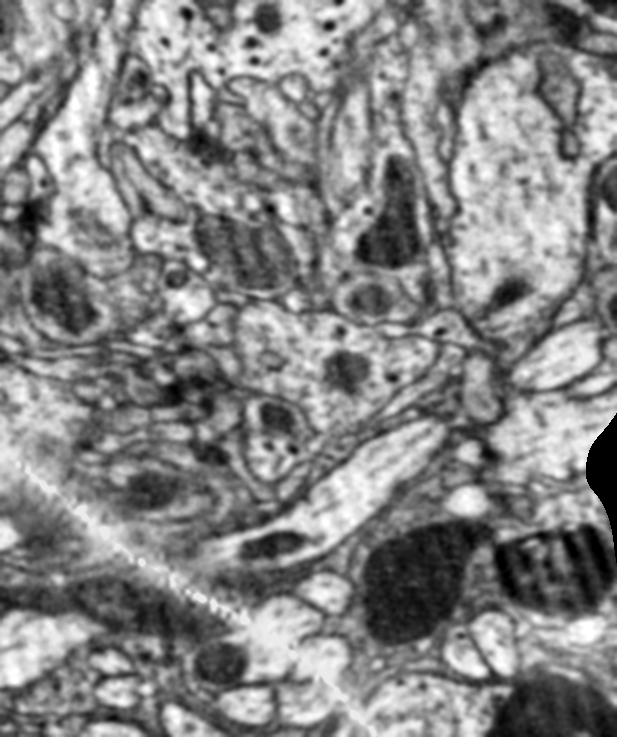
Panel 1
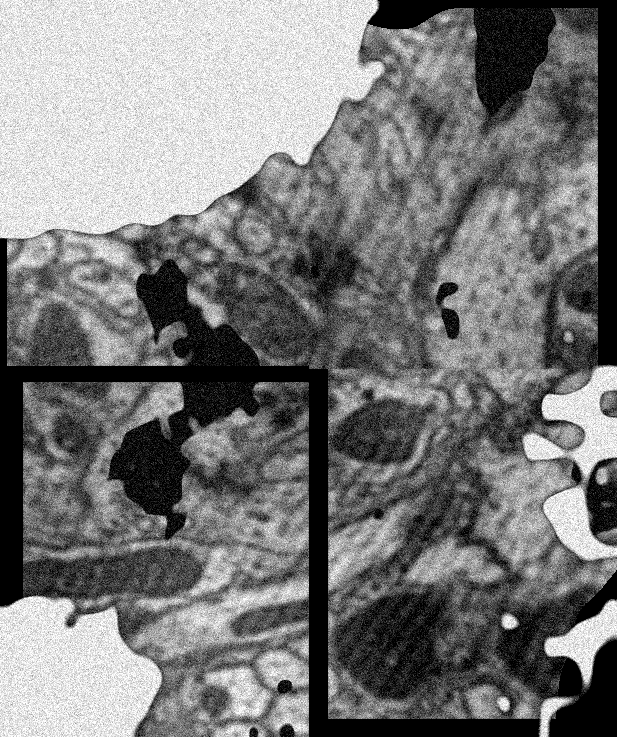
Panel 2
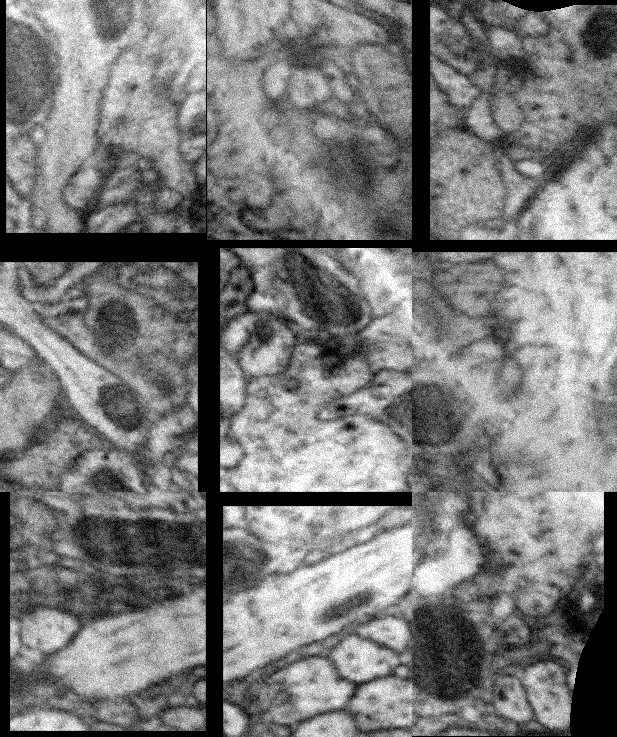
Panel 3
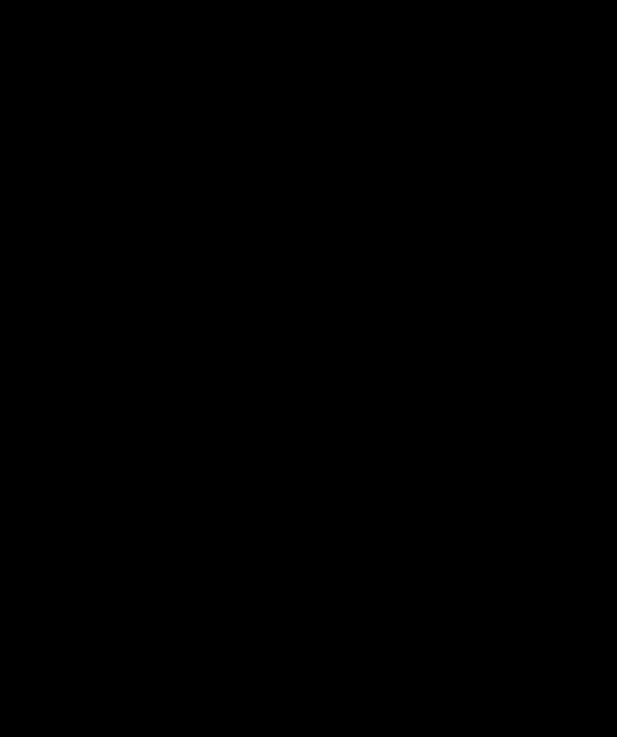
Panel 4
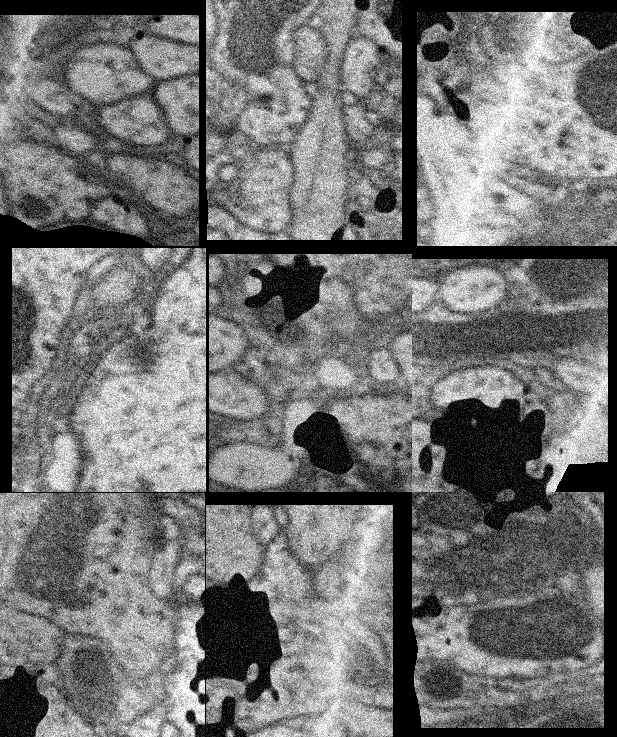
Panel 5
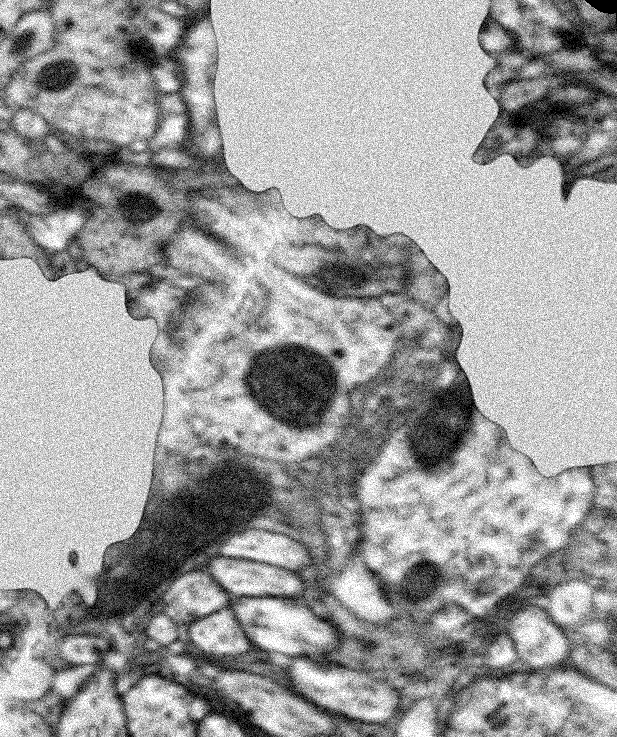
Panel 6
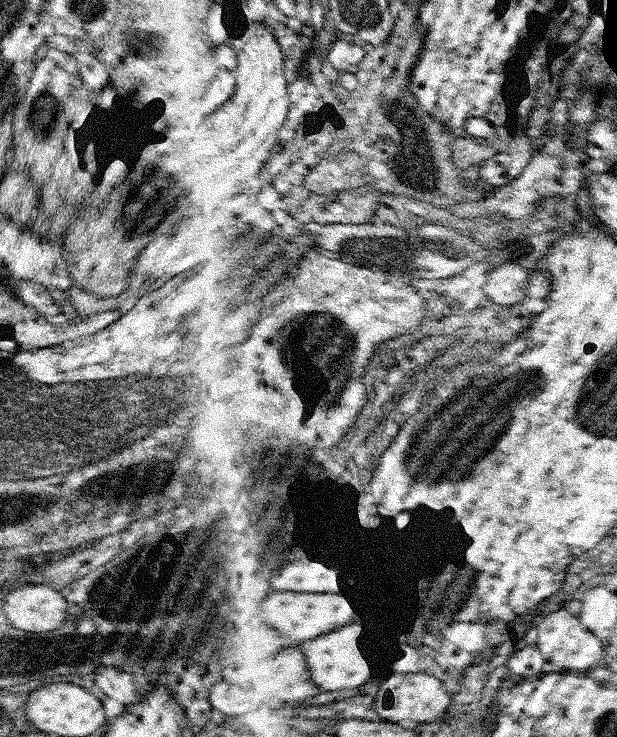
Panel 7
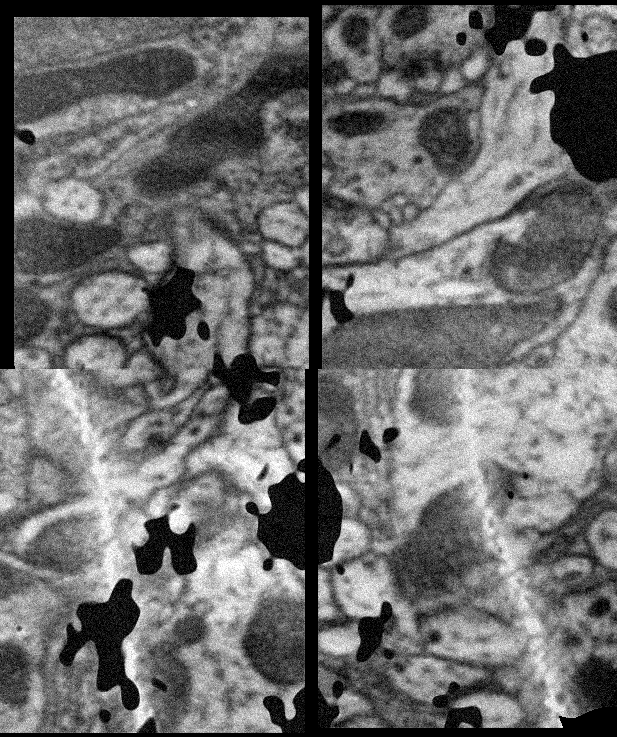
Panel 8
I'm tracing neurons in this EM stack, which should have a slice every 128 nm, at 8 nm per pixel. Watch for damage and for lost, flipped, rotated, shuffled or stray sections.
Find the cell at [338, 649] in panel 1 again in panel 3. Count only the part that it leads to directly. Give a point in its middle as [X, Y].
[378, 704]

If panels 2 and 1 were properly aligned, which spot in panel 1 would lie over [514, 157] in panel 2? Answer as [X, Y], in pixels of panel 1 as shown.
[522, 66]

